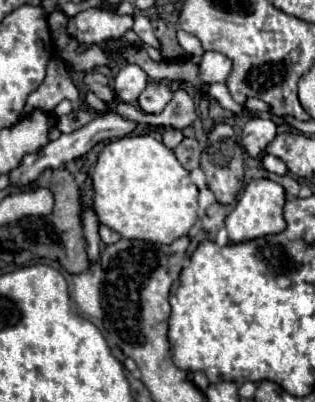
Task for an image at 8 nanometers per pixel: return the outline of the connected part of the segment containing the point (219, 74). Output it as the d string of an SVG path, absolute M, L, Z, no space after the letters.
M205 52L203 62L199 64L199 76L203 82L225 82L231 72L231 60L221 52Z

